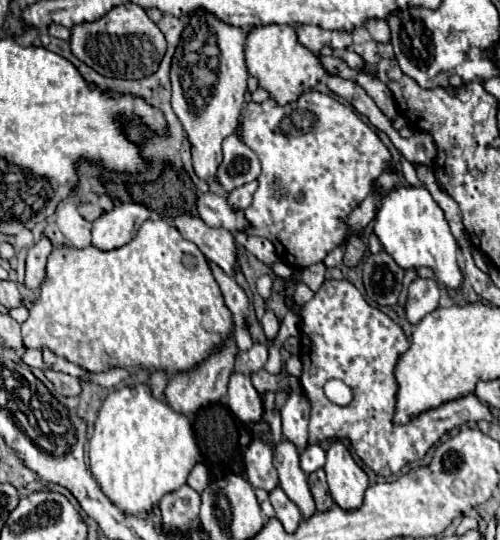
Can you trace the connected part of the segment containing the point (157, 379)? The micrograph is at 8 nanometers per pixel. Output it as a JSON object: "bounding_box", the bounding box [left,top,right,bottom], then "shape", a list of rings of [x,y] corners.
{"bounding_box":[148,371,168,399],"shape":[[[156,371],[156,373],[150,377],[148,383],[152,385],[152,393],[156,393],[158,399],[166,399],[164,391],[166,391],[166,385],[168,385],[168,375],[166,375],[164,371]]]}

